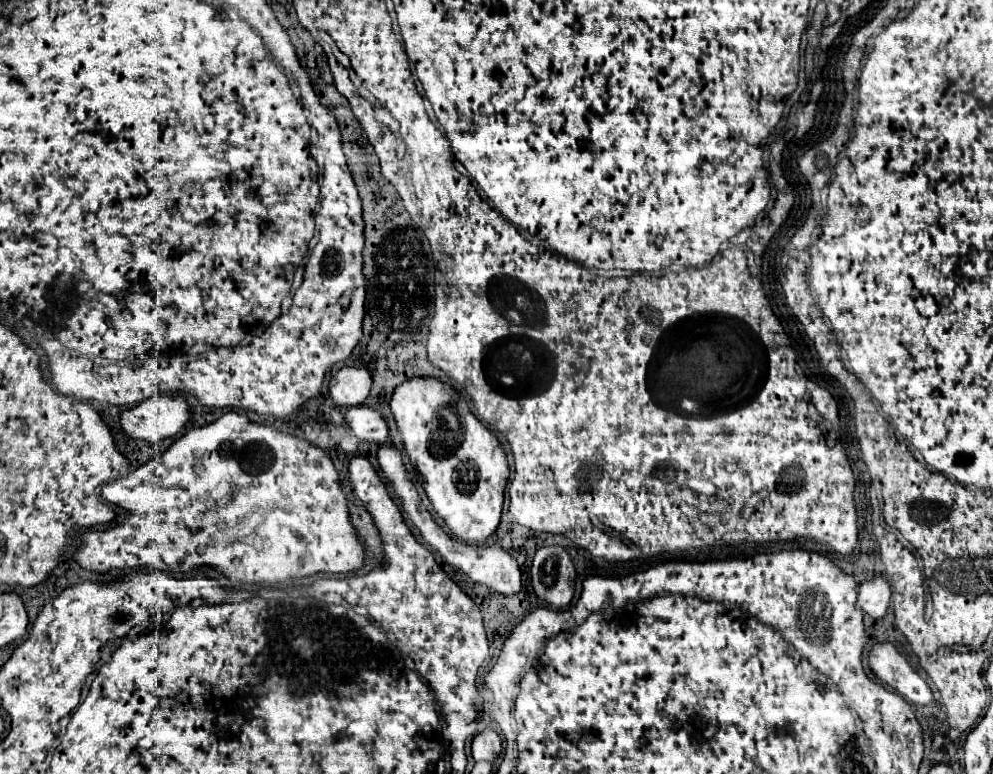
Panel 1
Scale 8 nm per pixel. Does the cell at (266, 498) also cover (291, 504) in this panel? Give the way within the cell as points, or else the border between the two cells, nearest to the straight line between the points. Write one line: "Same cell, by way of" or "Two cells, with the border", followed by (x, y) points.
Same cell, by way of (279, 501)

